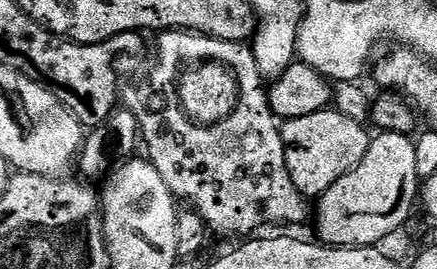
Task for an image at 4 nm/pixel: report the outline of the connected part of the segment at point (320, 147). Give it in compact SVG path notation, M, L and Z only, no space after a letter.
M337 111L304 115L300 119L287 121L281 126L288 171L292 175L292 183L302 192L303 197L307 199L321 197L324 191L328 191L328 187L332 187L332 183L336 183L336 179L348 175L348 171L358 166L360 159L364 159L372 140L371 134L366 134L366 128L363 122L348 119L348 115Z

